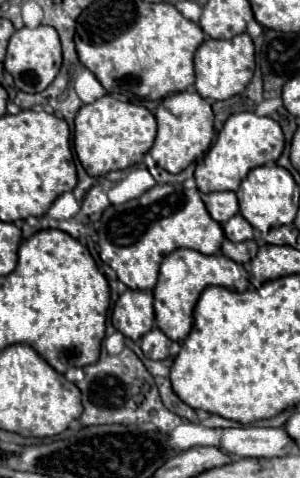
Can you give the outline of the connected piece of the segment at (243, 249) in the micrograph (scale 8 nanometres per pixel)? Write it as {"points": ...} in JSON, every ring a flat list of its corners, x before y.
{"points":[[225,241,221,251,233,259,235,263,249,263,255,255,257,255,257,243,255,241,241,241,241,243,233,243,233,241]]}

